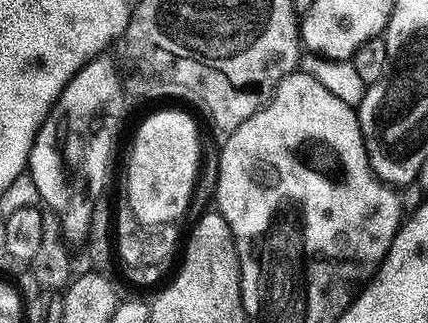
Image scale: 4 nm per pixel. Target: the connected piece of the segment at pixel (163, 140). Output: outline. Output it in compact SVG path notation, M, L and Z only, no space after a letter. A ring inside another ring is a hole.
M167 106L164 112L155 112L143 120L143 125L135 132L135 141L131 144L131 161L127 164L127 192L125 198L137 214L137 218L146 224L173 224L182 221L187 207L191 204L191 191L195 188L195 175L199 172L199 128L192 113L178 112L178 107Z

